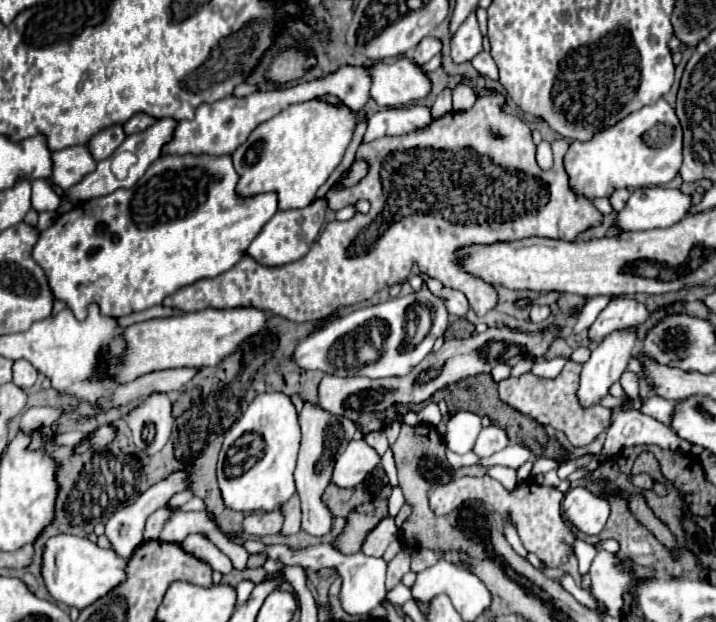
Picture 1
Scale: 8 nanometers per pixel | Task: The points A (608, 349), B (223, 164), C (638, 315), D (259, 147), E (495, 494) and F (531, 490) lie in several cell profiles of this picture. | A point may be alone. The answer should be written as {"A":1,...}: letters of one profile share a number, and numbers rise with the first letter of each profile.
{"A":1,"B":2,"C":3,"D":4,"E":5,"F":5}

